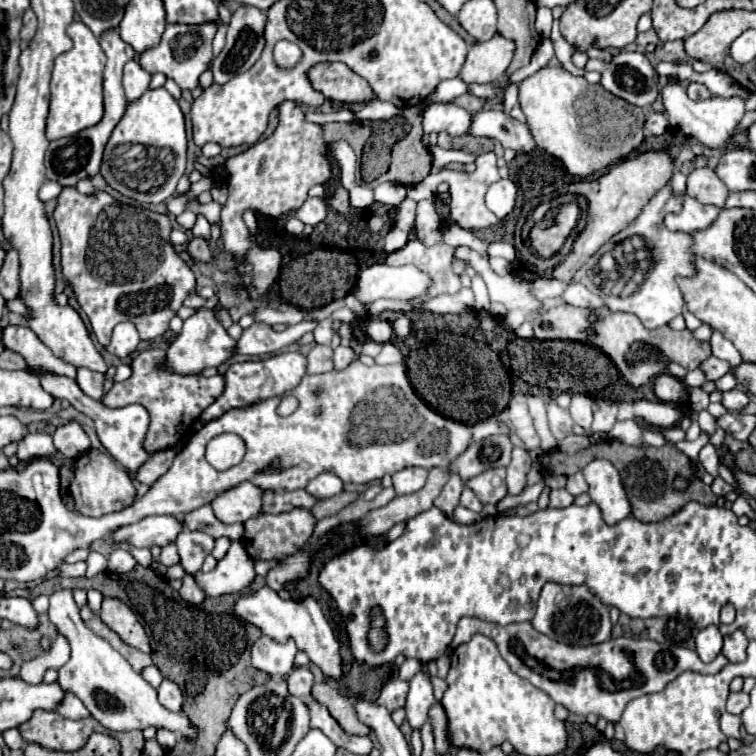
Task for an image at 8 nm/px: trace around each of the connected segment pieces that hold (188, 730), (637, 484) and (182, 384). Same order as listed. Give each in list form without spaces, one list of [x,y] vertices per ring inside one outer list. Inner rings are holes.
[[[62,589],[56,591],[54,595],[50,595],[50,611],[48,611],[48,615],[50,615],[50,621],[56,625],[56,629],[68,639],[68,645],[70,645],[70,649],[72,649],[68,663],[58,671],[58,683],[60,683],[62,689],[72,691],[72,693],[90,709],[92,717],[94,717],[96,721],[100,721],[100,723],[102,723],[106,729],[110,729],[110,731],[132,731],[132,729],[146,729],[148,725],[152,725],[152,727],[156,727],[156,729],[158,729],[158,727],[172,729],[172,731],[176,731],[176,733],[180,733],[180,735],[184,735],[184,737],[188,737],[188,739],[194,739],[194,737],[196,737],[196,729],[190,727],[188,717],[186,717],[184,713],[172,713],[172,711],[164,709],[164,707],[158,703],[156,689],[150,687],[150,685],[140,677],[140,673],[136,673],[136,671],[130,667],[130,663],[128,663],[118,651],[114,651],[114,649],[108,645],[108,641],[104,641],[102,637],[94,635],[94,633],[86,627],[86,623],[82,621],[82,617],[80,616],[80,611],[78,611],[78,607],[76,607],[76,603],[74,599],[72,599],[72,591]]]
[[[602,441],[598,445],[592,445],[584,451],[578,451],[576,455],[564,455],[560,451],[550,451],[542,457],[542,467],[546,471],[558,473],[558,475],[570,475],[576,471],[582,471],[584,465],[588,465],[594,459],[608,459],[622,475],[622,483],[624,489],[630,497],[630,505],[632,505],[632,515],[638,521],[644,523],[656,523],[662,521],[670,515],[674,515],[676,511],[680,511],[688,501],[698,501],[702,505],[714,505],[716,503],[716,495],[712,493],[712,489],[694,473],[692,461],[680,453],[674,445],[664,445],[664,447],[628,447],[624,443],[618,441]],[[676,477],[686,477],[688,479],[688,487],[676,489],[674,487],[674,479]]]
[[[162,349],[142,351],[130,363],[132,375],[122,383],[114,383],[112,389],[102,397],[102,405],[108,409],[120,409],[138,403],[148,411],[150,425],[144,437],[144,449],[150,453],[178,445],[178,441],[186,435],[186,431],[194,425],[194,421],[198,421],[200,413],[208,405],[212,405],[224,391],[224,375],[214,375],[214,377],[172,375],[164,369],[158,369],[162,357],[164,357]]]

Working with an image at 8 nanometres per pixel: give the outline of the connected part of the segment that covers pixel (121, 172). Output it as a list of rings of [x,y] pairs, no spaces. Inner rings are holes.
[[[148,89],[136,103],[126,107],[104,151],[102,177],[106,183],[138,203],[162,203],[174,195],[178,179],[186,171],[186,125],[174,97],[164,89]]]

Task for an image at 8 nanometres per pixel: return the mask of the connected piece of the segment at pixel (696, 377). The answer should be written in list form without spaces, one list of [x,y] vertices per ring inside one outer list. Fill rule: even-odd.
[[[694,369],[682,379],[682,383],[692,389],[692,387],[702,387],[704,383],[708,383],[708,379],[706,379],[706,373],[702,369]]]

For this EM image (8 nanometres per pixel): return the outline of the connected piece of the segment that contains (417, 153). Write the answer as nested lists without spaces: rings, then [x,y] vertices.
[[[408,107],[408,123],[412,125],[408,139],[394,145],[394,183],[416,185],[430,173],[430,155],[422,145],[422,127],[416,107]]]

